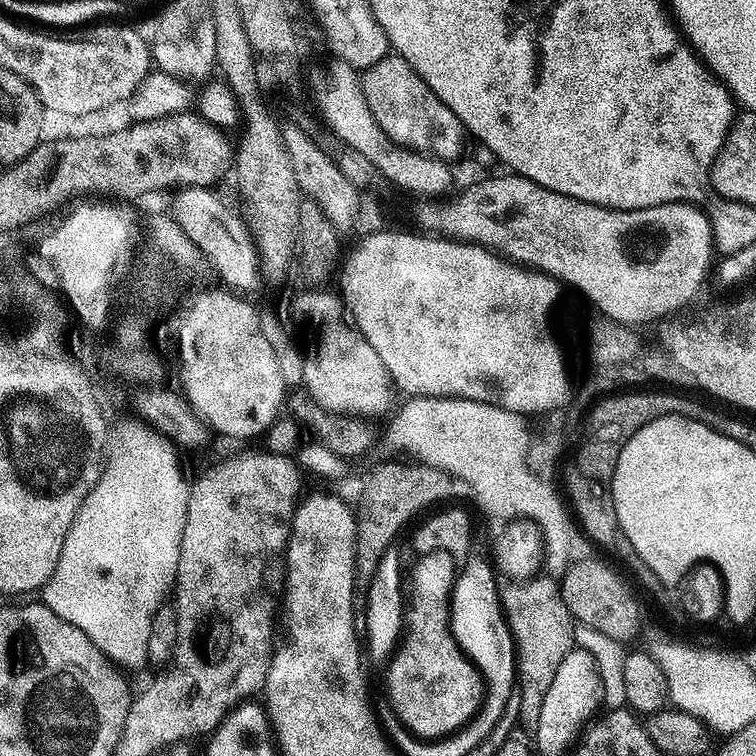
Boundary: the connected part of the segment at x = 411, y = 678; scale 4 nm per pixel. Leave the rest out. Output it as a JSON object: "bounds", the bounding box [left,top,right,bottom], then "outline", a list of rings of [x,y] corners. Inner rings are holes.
{"bounds":[386,550,484,738],"outline":[[[438,550],[436,553],[421,555],[416,561],[418,561],[416,569],[412,572],[412,592],[410,588],[410,595],[406,600],[406,619],[402,629],[402,639],[386,664],[386,667],[388,667],[388,696],[392,699],[393,710],[400,715],[399,723],[407,728],[409,732],[420,738],[443,738],[455,732],[463,724],[467,724],[476,715],[480,708],[480,703],[484,701],[484,679],[481,678],[478,669],[473,666],[472,661],[468,659],[468,655],[460,649],[452,633],[452,587],[456,581],[458,571],[456,560],[447,552]]]}

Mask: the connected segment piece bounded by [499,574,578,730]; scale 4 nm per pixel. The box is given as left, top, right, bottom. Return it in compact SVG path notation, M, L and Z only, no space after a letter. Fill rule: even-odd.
M540 574L533 579L512 582L507 586L509 588L499 589L500 607L504 610L504 621L508 623L516 650L520 720L528 730L535 730L541 717L542 702L553 685L558 666L577 643L578 624L571 610L564 604L555 579Z

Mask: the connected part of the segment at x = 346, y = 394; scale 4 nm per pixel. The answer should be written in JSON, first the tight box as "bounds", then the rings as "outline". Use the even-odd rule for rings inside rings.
{"bounds":[304,311,393,418],"outline":[[[335,311],[327,313],[326,318],[321,318],[314,329],[316,341],[313,342],[312,349],[308,348],[304,352],[305,369],[321,368],[322,371],[328,372],[329,376],[328,384],[312,384],[308,392],[312,395],[313,402],[317,404],[315,406],[317,409],[353,418],[376,416],[379,412],[386,411],[388,407],[389,409],[393,407],[392,375],[386,370],[382,358],[378,358],[378,350],[374,350],[374,346],[366,342],[359,328],[353,326],[347,319],[344,321],[340,315],[339,311]],[[344,372],[348,372],[352,380],[364,380],[364,384],[344,384]]]}

